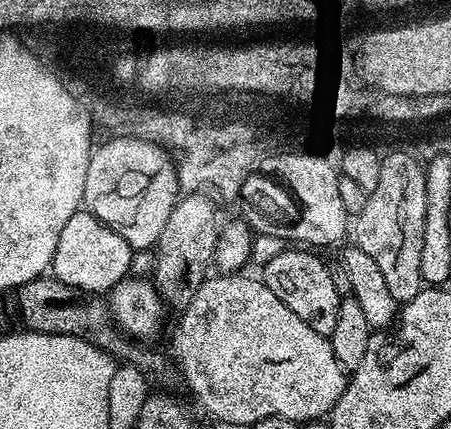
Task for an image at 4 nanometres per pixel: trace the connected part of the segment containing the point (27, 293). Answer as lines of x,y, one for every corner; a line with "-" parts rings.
43,274
32,282
23,284
17,289
16,296
18,296
18,312
22,315
23,322
26,323
23,325
29,331
43,332
49,336
56,334
80,336
89,344
94,344
97,348
110,353
115,361
125,362
134,368
139,368
158,386
166,386
166,383
176,376
176,368
171,361
170,365
160,353
146,348
150,346
131,338
116,326
114,316
110,313
109,303
101,295
80,294
78,289
70,288
64,282
54,279
53,275

